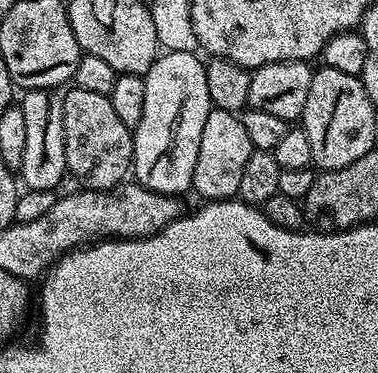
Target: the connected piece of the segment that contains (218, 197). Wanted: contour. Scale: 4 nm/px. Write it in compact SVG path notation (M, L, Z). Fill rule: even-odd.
M210 110L207 124L203 124L203 140L199 144L199 160L195 168L192 189L197 190L201 200L221 202L224 198L237 198L239 183L243 181L243 171L247 169L247 160L253 155L253 145L247 137L247 128L243 128L240 117L226 110Z

